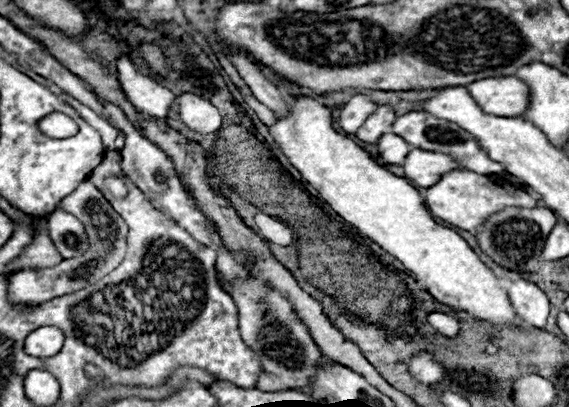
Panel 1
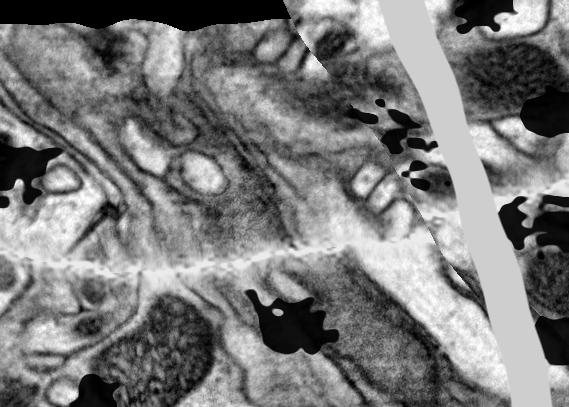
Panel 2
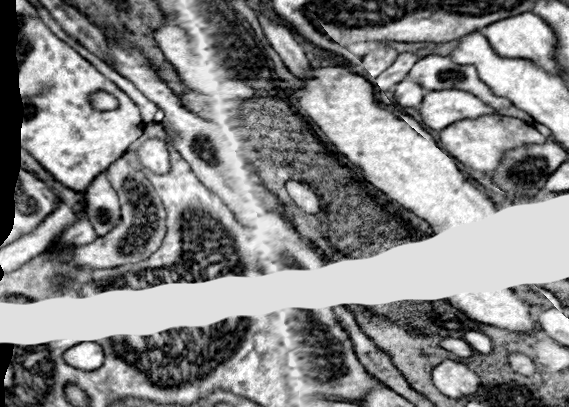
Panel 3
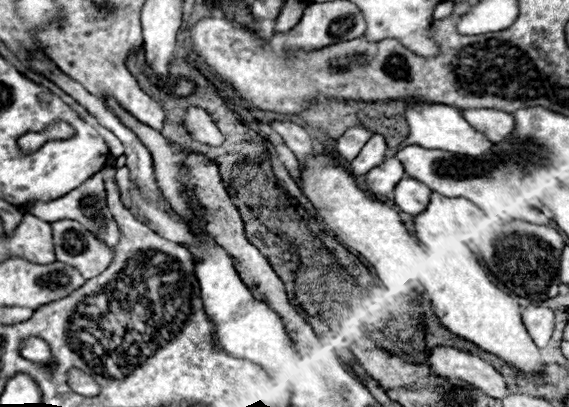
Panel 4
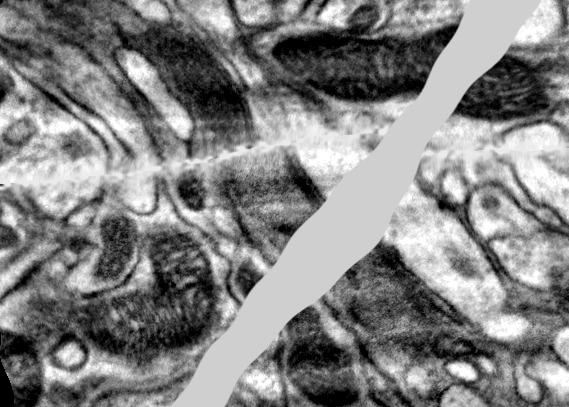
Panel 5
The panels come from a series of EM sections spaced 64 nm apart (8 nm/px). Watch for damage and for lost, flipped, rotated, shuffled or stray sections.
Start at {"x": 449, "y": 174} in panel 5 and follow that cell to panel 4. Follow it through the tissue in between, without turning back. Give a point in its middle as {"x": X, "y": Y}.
{"x": 381, "y": 180}

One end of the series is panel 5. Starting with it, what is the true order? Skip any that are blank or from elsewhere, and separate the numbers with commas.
5, 3, 1, 2, 4

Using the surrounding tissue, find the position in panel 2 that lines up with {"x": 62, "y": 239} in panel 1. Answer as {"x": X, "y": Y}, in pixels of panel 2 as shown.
{"x": 80, "y": 288}

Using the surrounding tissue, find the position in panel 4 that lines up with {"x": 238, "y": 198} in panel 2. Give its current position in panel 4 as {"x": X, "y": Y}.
{"x": 236, "y": 151}

